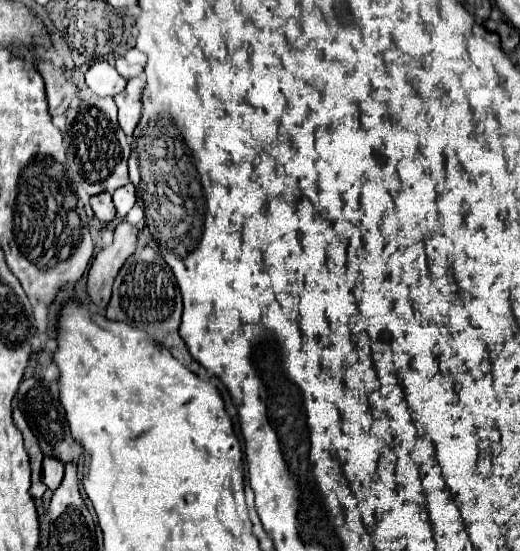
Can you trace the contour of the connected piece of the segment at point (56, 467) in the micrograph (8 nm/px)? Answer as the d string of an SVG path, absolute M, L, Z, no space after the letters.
M46 457L42 463L42 481L50 491L56 491L64 477L64 465L58 459Z

